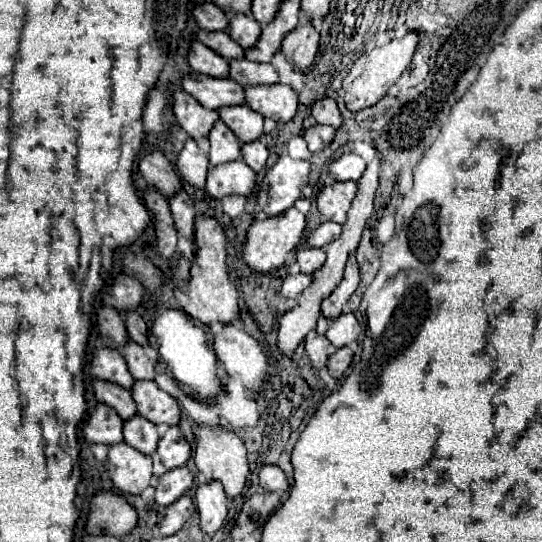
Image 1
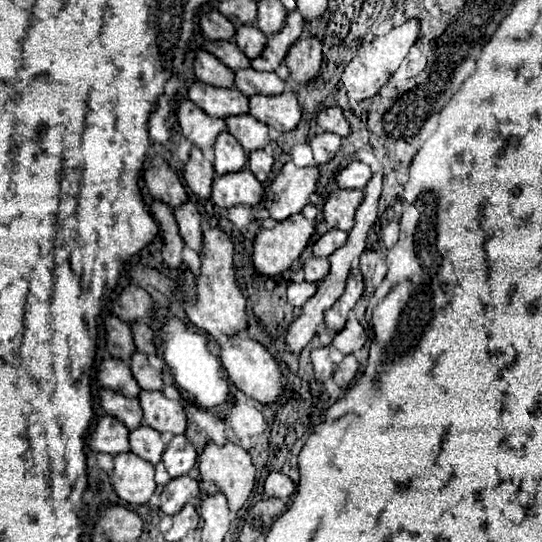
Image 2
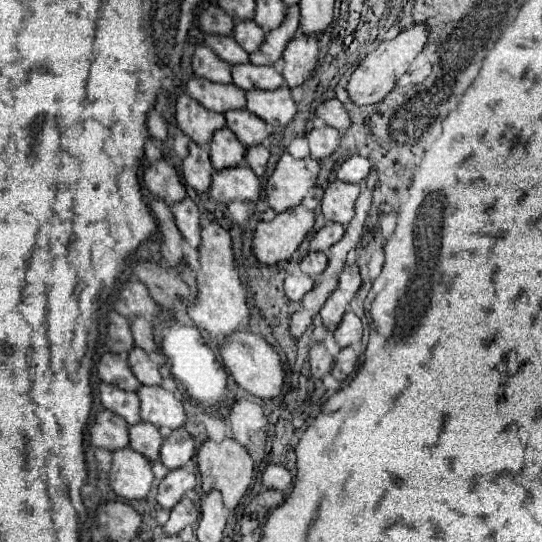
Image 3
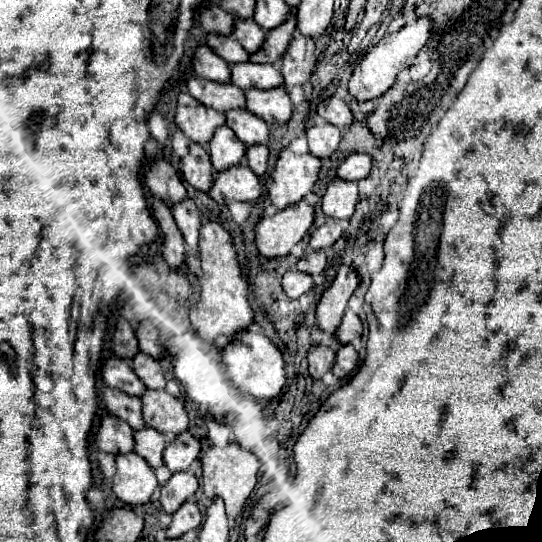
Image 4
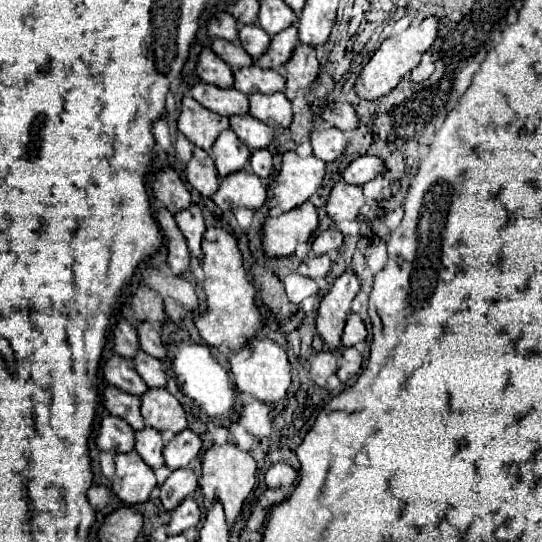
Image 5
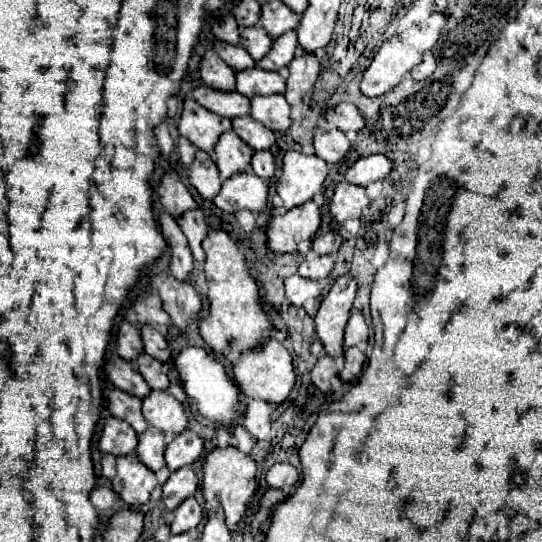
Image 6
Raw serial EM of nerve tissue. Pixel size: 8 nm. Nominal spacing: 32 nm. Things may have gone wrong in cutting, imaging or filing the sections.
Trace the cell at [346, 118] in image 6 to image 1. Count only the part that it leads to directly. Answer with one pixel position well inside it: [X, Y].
[326, 111]

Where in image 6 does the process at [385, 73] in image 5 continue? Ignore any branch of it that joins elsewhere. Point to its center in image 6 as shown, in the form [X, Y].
[399, 56]

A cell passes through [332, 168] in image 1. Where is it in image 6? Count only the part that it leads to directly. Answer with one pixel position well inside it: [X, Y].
[370, 169]

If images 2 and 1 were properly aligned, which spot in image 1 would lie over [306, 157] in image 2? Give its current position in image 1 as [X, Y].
[302, 150]

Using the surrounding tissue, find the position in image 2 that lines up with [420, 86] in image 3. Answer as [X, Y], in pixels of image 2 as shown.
[416, 79]

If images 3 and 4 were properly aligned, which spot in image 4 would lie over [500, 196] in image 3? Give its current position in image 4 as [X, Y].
[498, 193]

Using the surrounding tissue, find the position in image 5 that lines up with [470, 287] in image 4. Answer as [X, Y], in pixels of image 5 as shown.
[472, 290]

